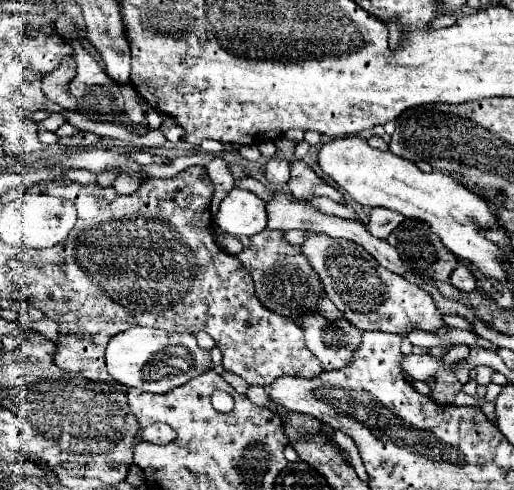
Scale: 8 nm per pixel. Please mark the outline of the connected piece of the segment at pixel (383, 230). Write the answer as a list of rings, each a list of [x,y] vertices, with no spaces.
[[[375,207],[371,209],[371,219],[367,223],[367,229],[373,237],[377,239],[387,239],[391,235],[391,231],[403,221],[403,215],[397,211],[389,211],[389,209],[381,209]]]

